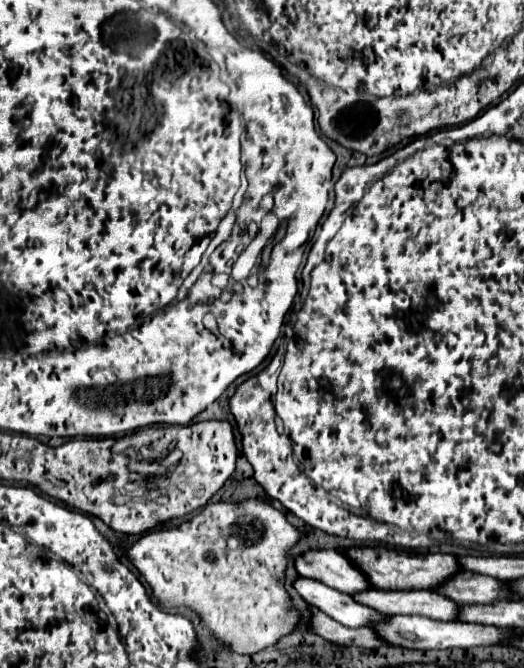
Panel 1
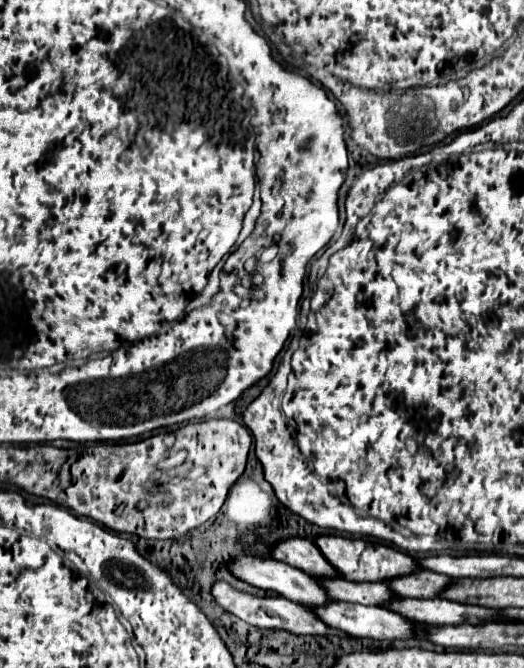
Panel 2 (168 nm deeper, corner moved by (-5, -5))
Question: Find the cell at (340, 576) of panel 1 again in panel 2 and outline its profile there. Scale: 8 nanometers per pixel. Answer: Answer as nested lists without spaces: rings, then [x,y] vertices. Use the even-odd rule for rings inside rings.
[[[285,538],[271,548],[271,556],[303,570],[309,576],[337,576],[337,570],[325,560],[309,538]]]

